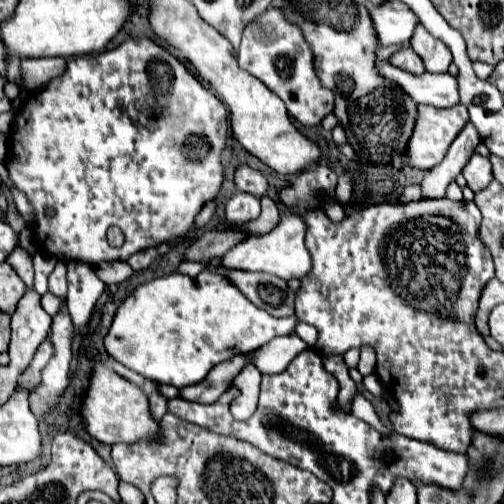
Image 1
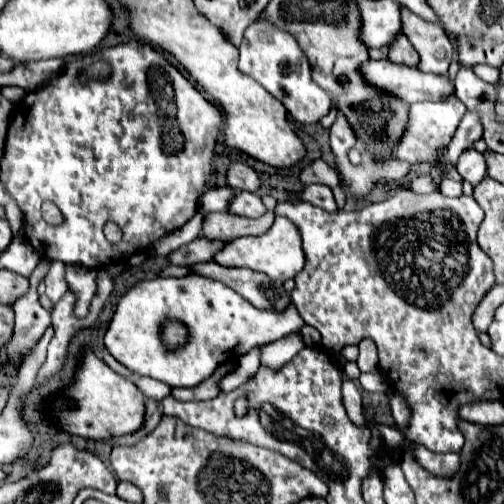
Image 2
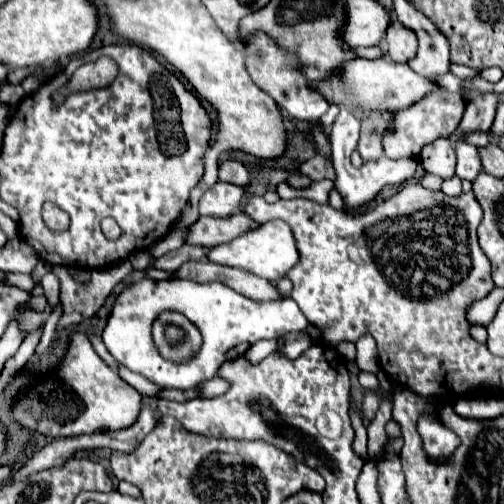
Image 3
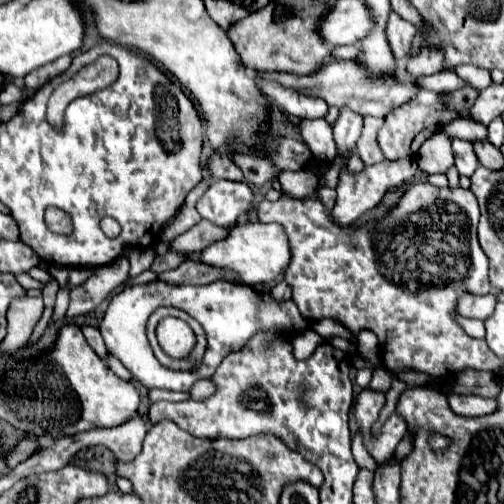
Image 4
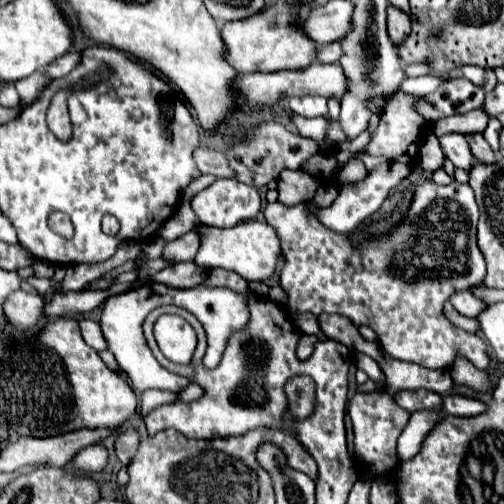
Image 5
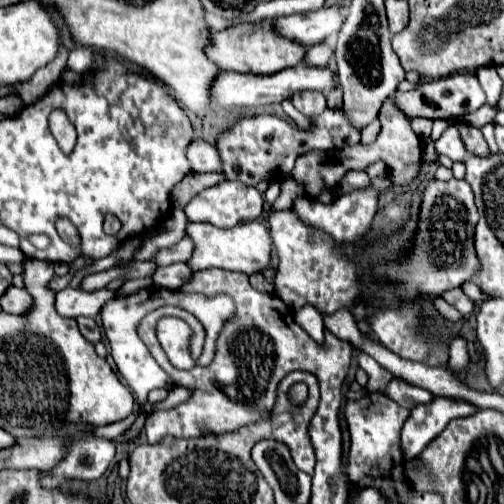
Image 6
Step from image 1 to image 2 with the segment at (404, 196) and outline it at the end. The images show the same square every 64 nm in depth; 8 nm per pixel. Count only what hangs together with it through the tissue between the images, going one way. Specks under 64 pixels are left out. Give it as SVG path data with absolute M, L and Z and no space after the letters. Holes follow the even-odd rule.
M420 176L416 180L412 180L408 184L408 188L416 194L428 194L428 192L436 192L436 188L432 188L432 184L428 184L428 176Z

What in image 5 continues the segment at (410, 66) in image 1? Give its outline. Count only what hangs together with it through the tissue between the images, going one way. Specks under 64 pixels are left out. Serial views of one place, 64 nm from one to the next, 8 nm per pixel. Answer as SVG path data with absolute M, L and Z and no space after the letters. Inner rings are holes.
M388 6L388 36L392 44L400 46L408 38L410 32L412 32L412 24L410 24L408 14L398 12L398 8Z

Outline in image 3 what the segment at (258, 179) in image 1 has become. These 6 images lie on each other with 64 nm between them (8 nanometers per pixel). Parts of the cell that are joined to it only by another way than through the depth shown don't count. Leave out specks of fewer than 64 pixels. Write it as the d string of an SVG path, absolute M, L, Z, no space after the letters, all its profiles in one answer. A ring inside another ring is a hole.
M224 160L224 162L220 162L218 166L220 166L218 178L220 178L222 182L236 184L236 186L242 186L242 188L250 186L252 174L248 172L248 168L246 168L242 162L238 162L238 160Z

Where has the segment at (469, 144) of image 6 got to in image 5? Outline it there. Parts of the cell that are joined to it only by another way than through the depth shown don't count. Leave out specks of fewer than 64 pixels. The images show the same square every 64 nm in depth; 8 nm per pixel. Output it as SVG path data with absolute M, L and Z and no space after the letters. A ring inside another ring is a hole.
M468 134L466 140L468 140L468 144L472 148L472 154L476 156L478 162L482 162L482 164L496 164L498 162L496 154L492 152L490 144L484 140L482 134Z

